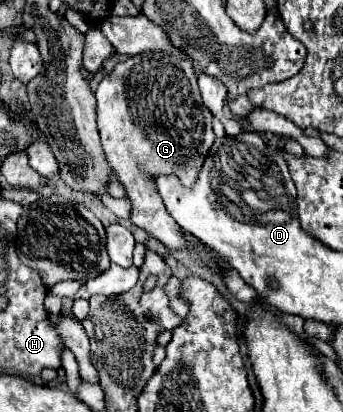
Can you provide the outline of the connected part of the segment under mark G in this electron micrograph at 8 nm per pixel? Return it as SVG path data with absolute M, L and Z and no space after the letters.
M161 51L139 53L121 61L103 77L95 97L101 143L113 173L131 199L131 223L159 239L169 249L191 251L195 259L211 271L215 271L215 267L221 271L229 269L229 265L201 241L197 241L197 245L201 245L207 255L189 247L183 229L173 221L173 217L169 217L169 213L165 213L163 201L155 189L155 177L159 175L177 175L183 187L191 189L215 141L211 125L213 115L199 97L197 75L191 61Z

